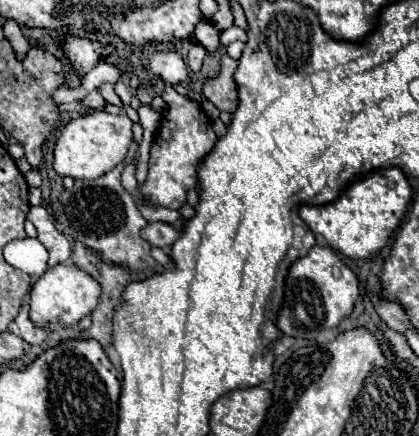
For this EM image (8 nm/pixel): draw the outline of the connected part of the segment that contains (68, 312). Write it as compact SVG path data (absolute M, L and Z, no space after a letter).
M57 264L49 268L31 288L29 304L31 304L31 320L37 326L47 326L51 322L59 322L63 326L77 324L83 316L89 316L101 296L101 284L81 270L75 264Z

